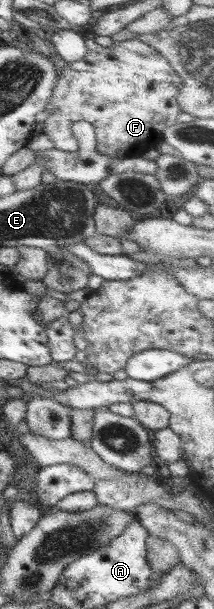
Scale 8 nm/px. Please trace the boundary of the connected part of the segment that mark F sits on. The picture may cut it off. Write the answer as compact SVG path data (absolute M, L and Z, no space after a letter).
M85 38L86 52L78 62L67 63L57 74L57 83L49 96L45 111L51 113L43 120L41 132L60 151L72 153L77 150L77 141L71 133L71 124L85 121L94 128L95 150L111 158L140 156L148 148L156 148L162 142L162 132L176 123L180 109L176 97L181 91L181 80L165 61L165 58L151 46L140 40L117 40L109 48L102 48L94 40Z

